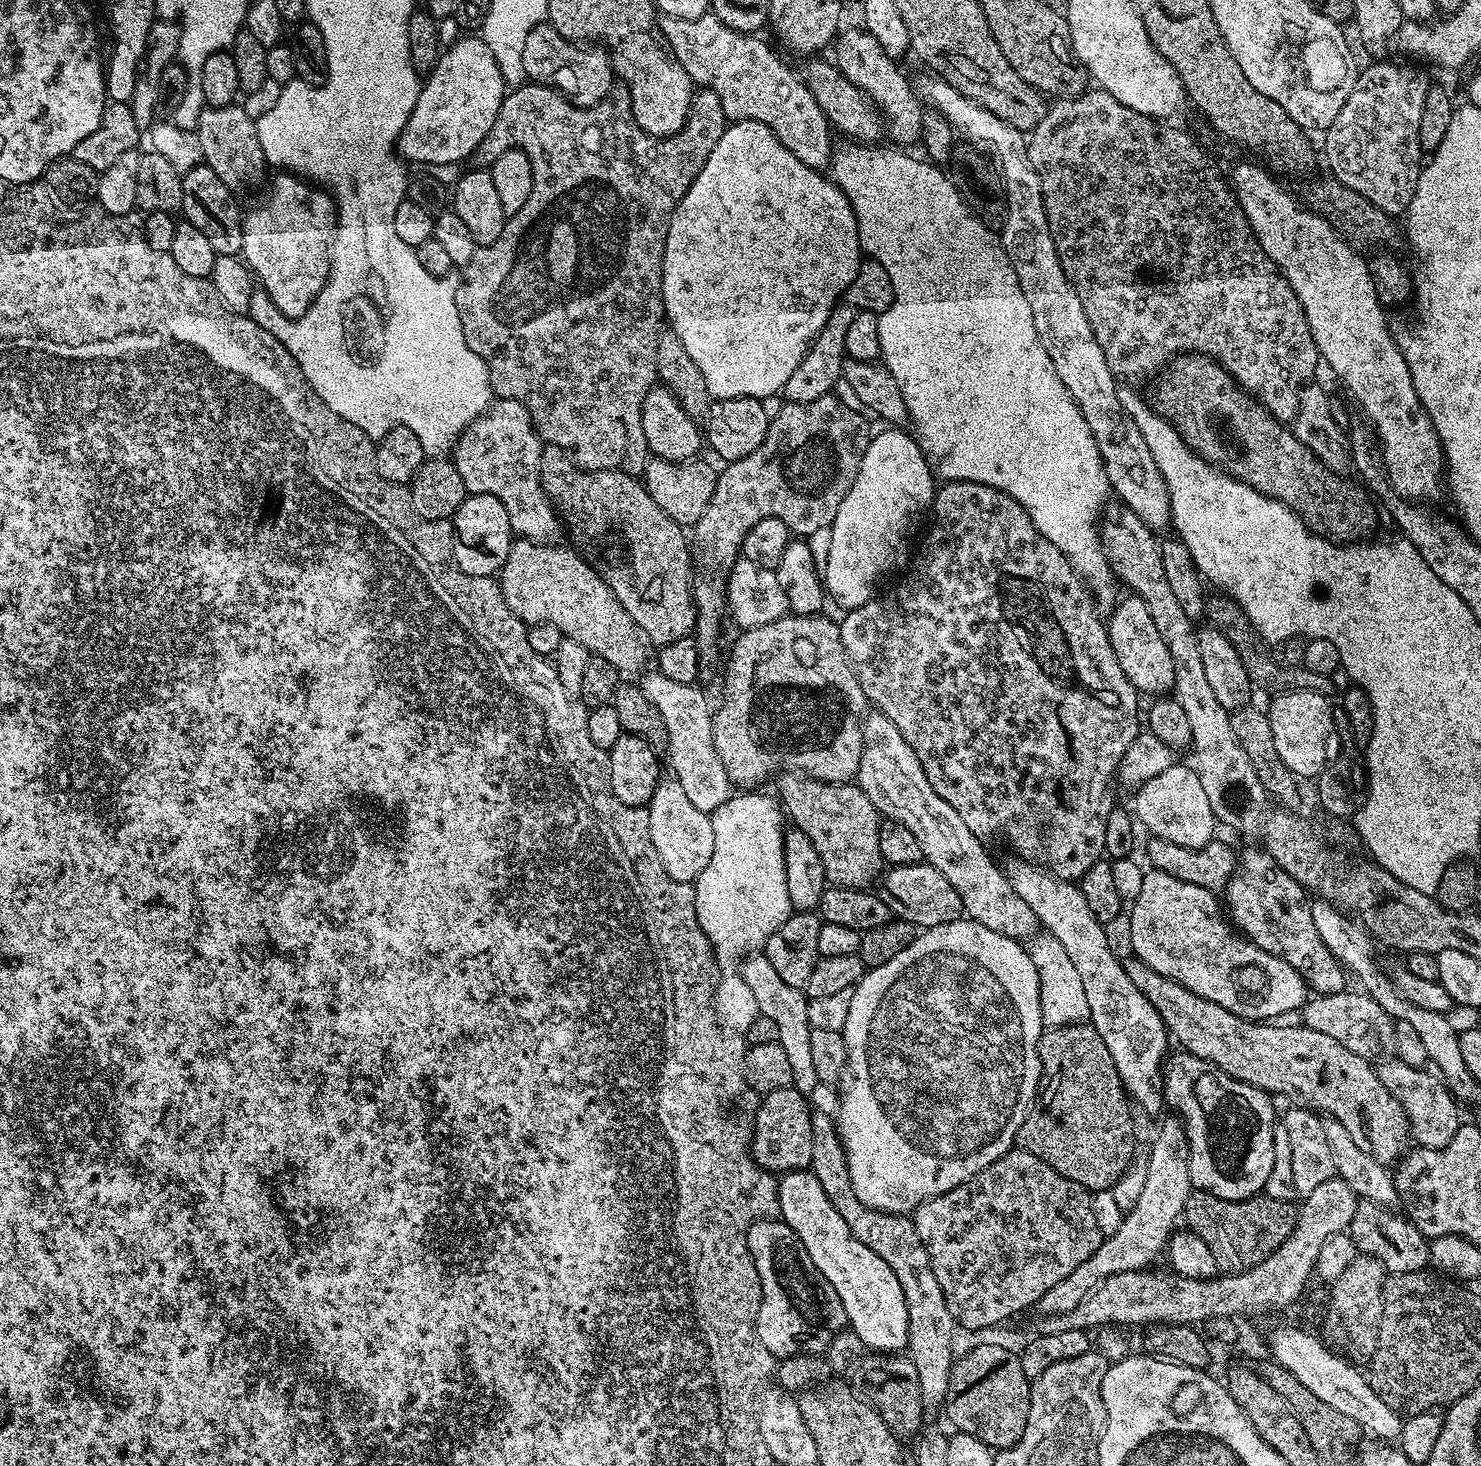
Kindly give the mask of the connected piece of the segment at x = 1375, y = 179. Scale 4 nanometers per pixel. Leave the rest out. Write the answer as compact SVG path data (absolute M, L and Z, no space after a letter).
M1372 62L1369 68L1359 69L1346 106L1323 133L1322 156L1328 159L1335 179L1358 190L1389 216L1400 218L1408 211L1422 171L1419 123L1430 80L1408 64L1384 63L1388 62Z

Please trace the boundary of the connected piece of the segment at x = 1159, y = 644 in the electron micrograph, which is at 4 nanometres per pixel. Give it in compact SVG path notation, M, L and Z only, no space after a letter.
M1128 594L1122 600L1111 609L1112 617L1107 617L1106 623L1114 654L1126 678L1130 678L1136 691L1145 697L1159 698L1171 693L1176 686L1174 658L1170 658L1170 650L1166 650L1166 642L1162 642L1162 634L1158 634L1154 618L1150 618L1150 610L1146 610L1146 602L1142 602L1142 598L1135 594Z

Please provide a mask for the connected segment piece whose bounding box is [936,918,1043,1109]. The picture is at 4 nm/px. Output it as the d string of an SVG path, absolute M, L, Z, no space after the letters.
M967 918L960 919L960 928L952 928L952 932L948 932L948 936L952 936L952 940L936 940L936 948L940 951L949 951L952 954L962 954L976 963L986 966L988 970L996 978L999 979L1003 989L1014 992L1012 1002L1018 1002L1022 1011L1020 1022L1024 1024L1026 1038L1028 1038L1028 1048L1026 1048L1026 1074L1021 1074L1021 1081L1024 1090L1024 1104L1031 1109L1034 1101L1037 1099L1037 1090L1042 1084L1042 1065L1040 1062L1040 1038L1043 1027L1038 1025L1039 1018L1036 1011L1042 1007L1040 1002L1040 975L1034 966L1029 949L1025 947L1021 941L1013 940L1010 936L1003 936L994 930L990 930L986 926L974 923L973 920Z

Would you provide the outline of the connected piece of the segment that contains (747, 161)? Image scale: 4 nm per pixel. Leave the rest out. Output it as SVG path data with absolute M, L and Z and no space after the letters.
M732 126L727 129L726 135L720 139L720 144L714 146L714 150L710 154L710 158L706 158L706 166L698 174L698 178L694 178L694 182L690 186L690 190L682 198L682 202L676 207L676 212L672 216L672 221L668 227L668 237L666 238L666 246L664 247L664 265L662 266L662 288L664 289L664 310L666 313L667 323L670 325L671 331L678 334L678 338L682 338L682 346L686 346L690 358L694 358L694 362L698 366L698 370L702 370L702 378L706 378L706 386L710 390L710 394L717 400L725 400L726 398L738 398L739 396L755 396L757 398L767 397L767 392L779 393L783 389L786 378L790 378L790 374L794 374L798 362L802 362L802 358L808 352L808 347L812 344L813 338L822 330L822 326L826 326L826 322L832 317L833 312L837 311L838 304L832 301L832 296L839 297L850 286L850 282L854 282L856 270L858 267L858 259L856 260L856 252L858 253L858 237L856 234L856 215L850 207L847 200L843 199L839 191L834 190L831 183L826 182L820 174L810 174L809 169L801 166L798 161L792 158L788 152L784 151L782 145L779 144L776 137L771 135L767 128L763 126Z

